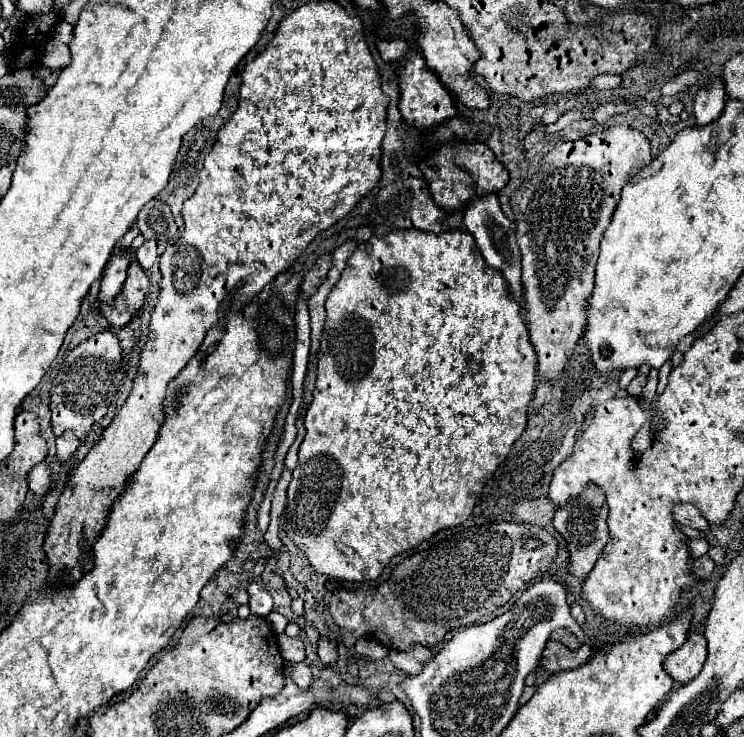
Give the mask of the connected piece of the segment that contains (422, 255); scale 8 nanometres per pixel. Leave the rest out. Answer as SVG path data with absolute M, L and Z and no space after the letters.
M392 230L386 236L372 236L360 244L348 258L338 284L326 300L326 326L322 332L316 386L306 412L306 436L298 452L298 468L292 472L288 486L288 506L284 530L288 538L308 556L312 568L320 574L340 580L374 580L380 576L388 560L418 542L428 540L442 528L462 524L474 508L474 502L486 480L508 456L512 444L524 432L526 410L536 386L536 352L528 338L528 328L520 314L520 304L508 290L508 282L500 270L486 266L470 232L448 230L442 234L410 230Z

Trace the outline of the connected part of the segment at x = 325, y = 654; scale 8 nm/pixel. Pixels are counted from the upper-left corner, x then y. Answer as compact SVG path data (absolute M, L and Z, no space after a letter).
M320 638L320 644L318 644L318 656L320 656L322 664L334 664L334 662L338 660L336 646L334 646L328 638Z

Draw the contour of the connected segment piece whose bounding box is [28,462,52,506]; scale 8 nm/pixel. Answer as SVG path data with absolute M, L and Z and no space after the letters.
M42 462L42 464L34 466L34 468L32 468L32 472L30 472L28 476L30 476L28 486L30 486L30 490L36 494L36 502L34 502L34 506L38 506L38 504L40 504L40 500L42 500L42 496L44 496L44 494L48 492L48 488L52 486L50 470L48 470L48 466Z

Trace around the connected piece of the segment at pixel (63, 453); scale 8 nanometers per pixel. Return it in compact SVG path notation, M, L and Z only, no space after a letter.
M68 430L56 438L56 454L62 462L70 460L70 456L78 450L78 446L80 446L80 440L76 438L76 434L72 430Z

